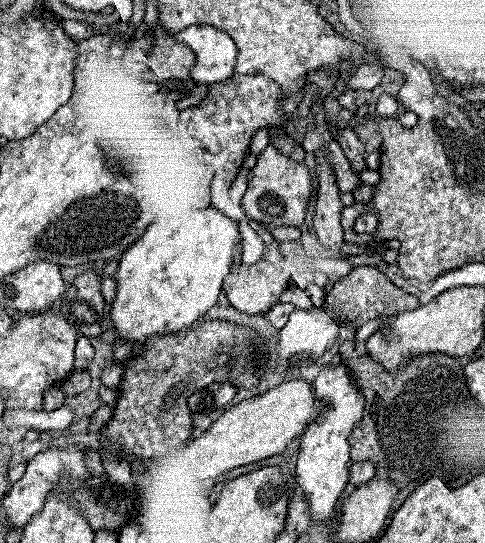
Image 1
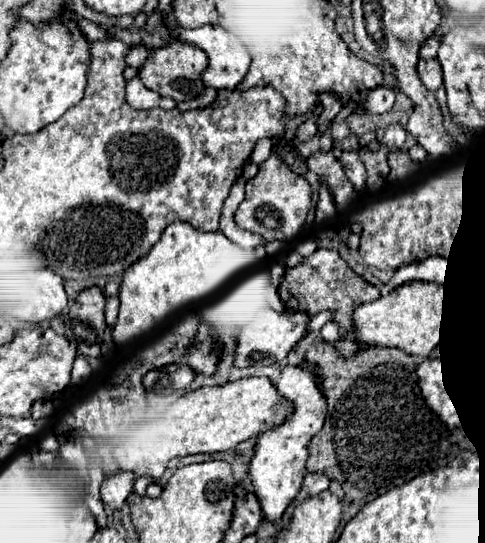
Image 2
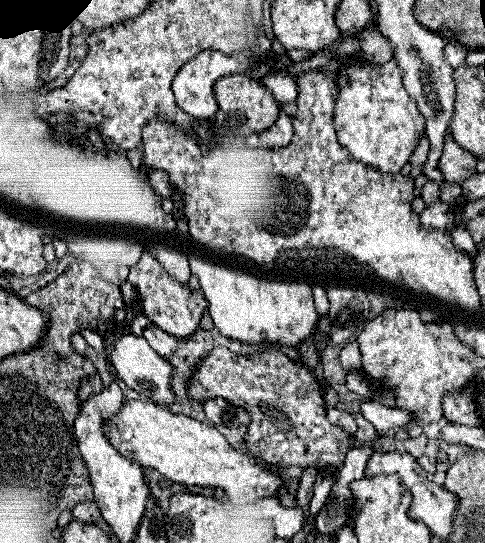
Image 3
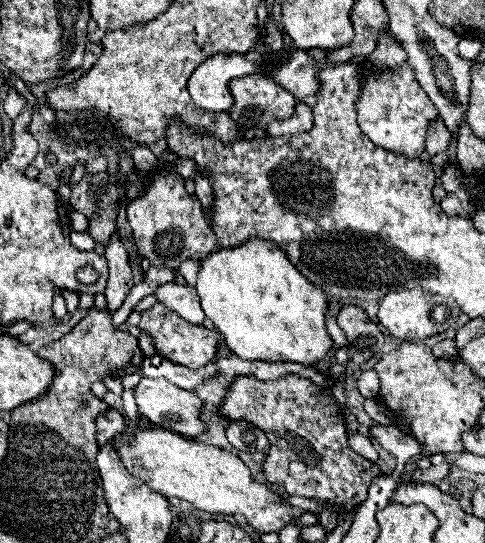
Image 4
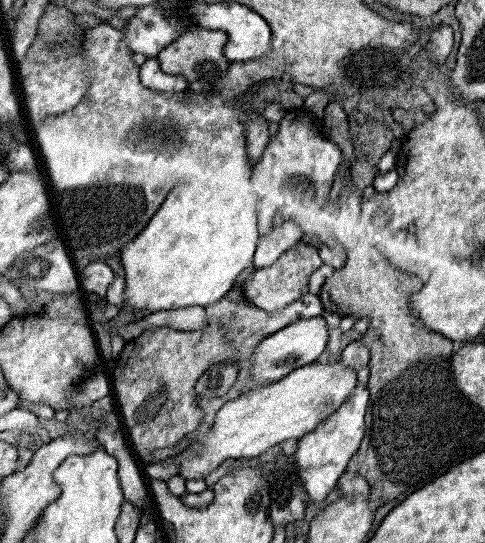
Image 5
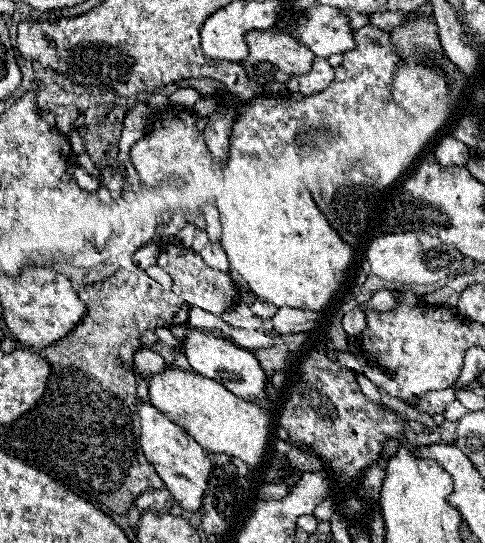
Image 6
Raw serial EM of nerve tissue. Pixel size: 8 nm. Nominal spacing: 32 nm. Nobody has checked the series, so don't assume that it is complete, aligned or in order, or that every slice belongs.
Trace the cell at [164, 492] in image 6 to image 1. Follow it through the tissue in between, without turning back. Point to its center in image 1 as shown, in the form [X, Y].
[360, 471]

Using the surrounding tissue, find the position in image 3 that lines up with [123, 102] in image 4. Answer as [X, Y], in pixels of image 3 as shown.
[104, 106]

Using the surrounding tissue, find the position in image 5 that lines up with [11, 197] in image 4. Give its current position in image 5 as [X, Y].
[453, 131]

